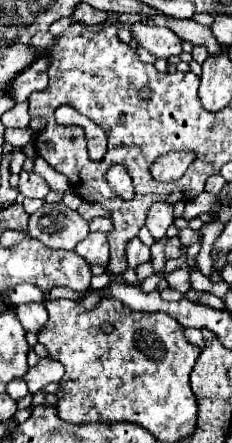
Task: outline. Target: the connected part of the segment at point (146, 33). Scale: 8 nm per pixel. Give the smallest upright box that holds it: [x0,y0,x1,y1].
[131,24,181,58]

